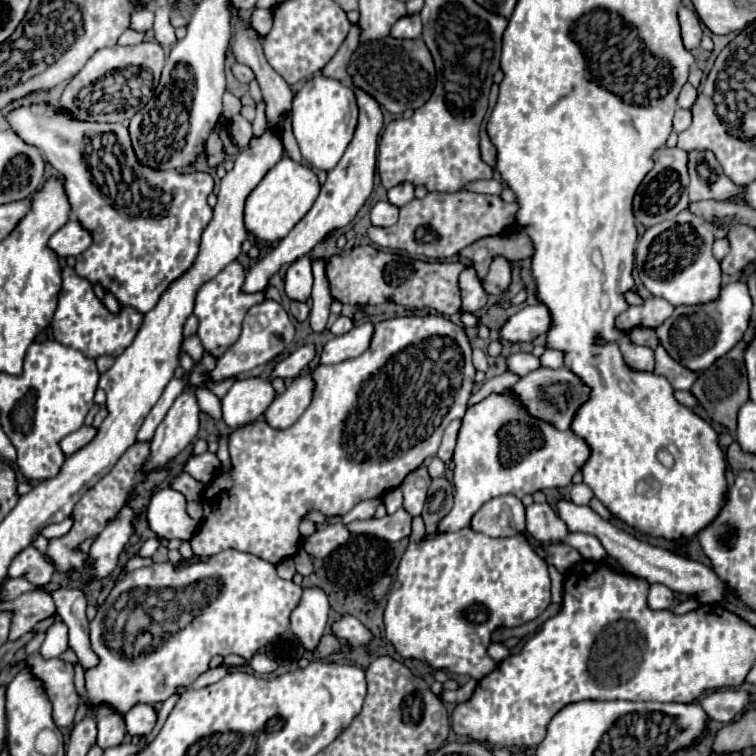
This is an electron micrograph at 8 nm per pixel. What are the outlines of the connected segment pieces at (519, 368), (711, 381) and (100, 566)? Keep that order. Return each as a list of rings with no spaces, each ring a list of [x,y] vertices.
[[[514,353],[508,357],[508,369],[518,373],[520,377],[524,377],[526,373],[530,373],[538,367],[540,367],[540,357],[532,355],[532,353]]]
[[[740,341],[732,351],[728,351],[724,357],[720,357],[708,371],[700,373],[700,377],[694,381],[694,387],[692,387],[692,393],[696,395],[700,405],[706,409],[706,413],[712,417],[712,421],[724,425],[730,435],[736,433],[736,417],[738,417],[740,405],[744,405],[744,401],[748,401],[744,349],[746,349],[746,341]]]
[[[124,507],[118,517],[98,535],[98,539],[94,541],[92,549],[90,549],[90,557],[94,559],[92,567],[86,567],[86,571],[100,579],[110,575],[116,565],[118,565],[118,555],[122,553],[124,545],[128,543],[130,535],[134,533],[134,525],[132,525],[132,509]]]

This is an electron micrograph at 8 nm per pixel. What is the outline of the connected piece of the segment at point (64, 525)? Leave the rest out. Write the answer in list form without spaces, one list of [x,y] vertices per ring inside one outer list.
[[[68,517],[68,519],[64,519],[64,521],[56,523],[56,525],[46,525],[42,531],[48,531],[48,537],[62,537],[62,535],[66,535],[70,531],[70,527],[72,527],[72,519]]]

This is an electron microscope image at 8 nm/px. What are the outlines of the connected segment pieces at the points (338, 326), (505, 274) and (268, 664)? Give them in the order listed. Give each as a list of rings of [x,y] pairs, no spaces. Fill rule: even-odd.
[[[338,317],[338,319],[334,321],[334,325],[330,327],[330,331],[332,331],[332,335],[344,335],[344,333],[348,333],[352,327],[354,327],[354,321],[352,321],[352,319],[348,319],[348,317]]]
[[[496,257],[486,279],[482,281],[483,288],[486,289],[486,293],[489,295],[502,295],[504,291],[508,291],[510,287],[510,263],[502,257]]]
[[[256,653],[256,655],[250,659],[250,667],[252,667],[258,675],[268,675],[268,673],[272,673],[278,665],[276,665],[276,661],[268,659],[264,653]]]

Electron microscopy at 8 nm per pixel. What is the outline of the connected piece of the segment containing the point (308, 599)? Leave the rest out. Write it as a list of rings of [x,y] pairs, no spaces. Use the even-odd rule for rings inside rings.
[[[310,587],[304,589],[300,603],[290,613],[290,629],[308,651],[312,651],[318,645],[328,623],[328,611],[330,603],[326,593],[318,587]]]

